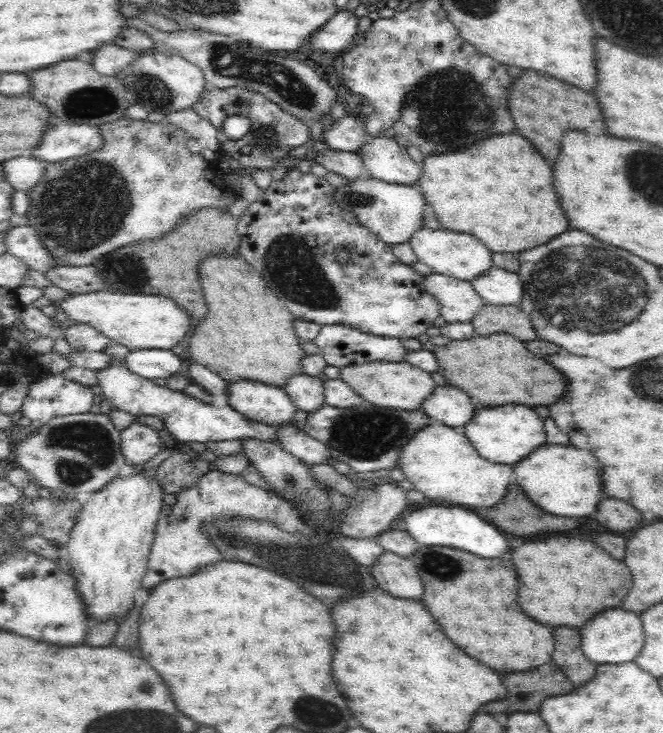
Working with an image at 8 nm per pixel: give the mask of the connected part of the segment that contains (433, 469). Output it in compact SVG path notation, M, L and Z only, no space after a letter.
M438 422L423 426L402 445L396 464L404 474L406 487L411 487L428 500L444 500L454 506L492 506L504 496L513 474L512 465L488 462L474 450L464 433Z

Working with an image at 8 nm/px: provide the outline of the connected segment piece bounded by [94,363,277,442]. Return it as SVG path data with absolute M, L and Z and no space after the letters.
M112 363L95 370L94 374L103 396L112 404L114 409L128 412L134 417L140 416L140 414L156 416L162 421L163 428L166 428L176 440L208 442L208 440L242 440L248 437L273 442L275 439L277 425L270 426L247 419L225 403L212 406L204 404L183 391L172 390L166 384L160 386L150 379L130 372L123 364Z

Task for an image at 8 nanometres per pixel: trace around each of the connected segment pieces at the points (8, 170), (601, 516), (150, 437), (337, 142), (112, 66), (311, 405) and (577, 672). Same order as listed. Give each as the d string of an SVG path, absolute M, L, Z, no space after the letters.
M16 157L2 161L2 171L9 185L14 190L27 191L32 185L36 185L44 176L45 164L41 160L32 157Z
M608 498L608 500L598 502L598 510L594 514L594 520L598 520L608 530L622 532L622 530L636 528L640 514L630 504L616 500L616 498Z
M129 424L126 428L121 429L119 437L121 440L120 452L130 466L142 466L161 451L158 450L160 440L156 432L140 424Z
M343 115L333 119L327 129L323 130L322 141L328 149L355 153L365 139L365 127L356 125L354 116Z
M105 44L100 49L92 51L90 64L93 64L93 69L101 76L121 76L127 65L138 56L138 51Z
M300 373L290 377L282 389L292 399L296 409L302 412L315 411L323 404L322 380Z
M562 626L552 630L554 630L554 648L550 660L576 686L589 681L597 665L582 653L581 634L578 628Z

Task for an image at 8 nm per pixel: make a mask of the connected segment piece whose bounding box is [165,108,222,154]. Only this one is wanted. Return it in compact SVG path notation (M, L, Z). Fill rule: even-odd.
M193 108L172 111L166 113L165 117L170 124L181 128L188 138L197 140L202 148L207 148L216 154L222 152L221 142L218 142L218 131L215 126L198 116Z

